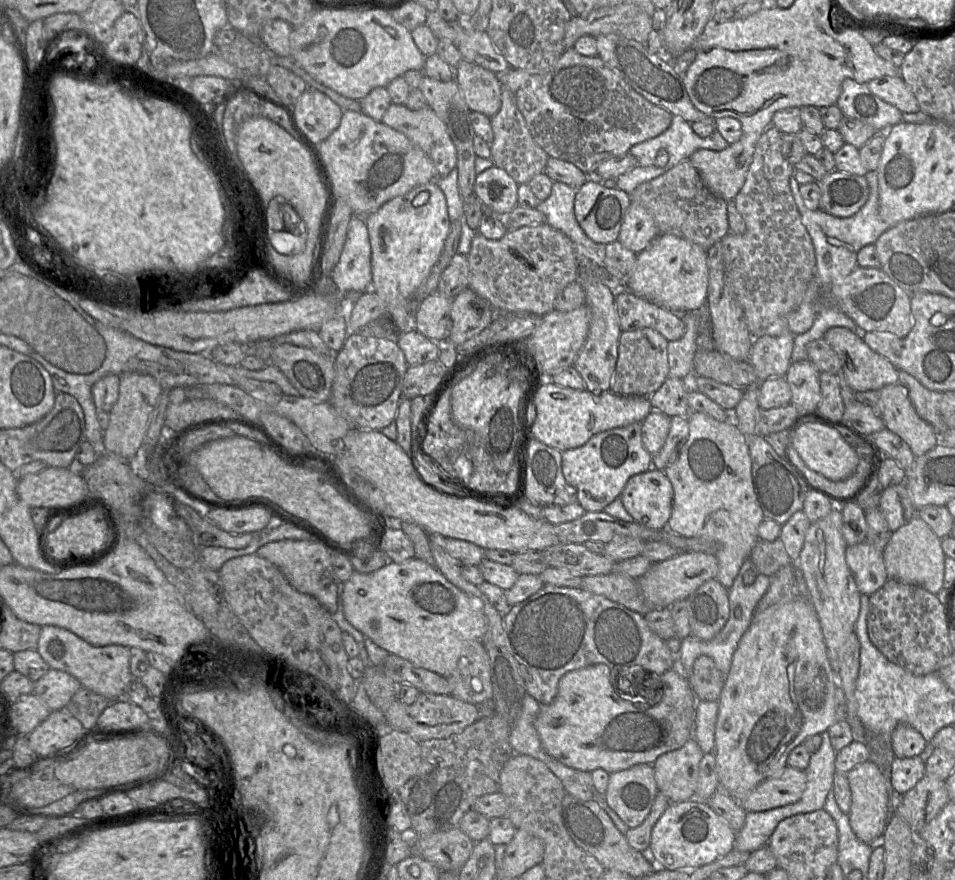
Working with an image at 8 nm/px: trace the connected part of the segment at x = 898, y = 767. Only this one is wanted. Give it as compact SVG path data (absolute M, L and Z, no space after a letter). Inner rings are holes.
M925 756L897 758L891 765L891 785L897 797L901 797L916 786L925 776Z

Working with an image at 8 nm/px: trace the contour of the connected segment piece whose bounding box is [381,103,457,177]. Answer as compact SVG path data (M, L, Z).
M391 103L381 122L403 133L413 144L418 146L433 162L437 171L437 177L447 176L457 166L455 145L445 123L431 107L410 110L404 104Z

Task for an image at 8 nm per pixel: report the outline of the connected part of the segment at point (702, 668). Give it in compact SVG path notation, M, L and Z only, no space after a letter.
M706 655L695 660L688 676L689 685L698 701L718 701L725 680L713 659Z

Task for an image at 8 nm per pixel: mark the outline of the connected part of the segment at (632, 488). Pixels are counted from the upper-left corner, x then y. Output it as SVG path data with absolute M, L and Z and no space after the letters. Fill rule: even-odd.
M650 470L630 477L621 501L636 523L652 530L667 528L672 512L673 487L662 470Z

